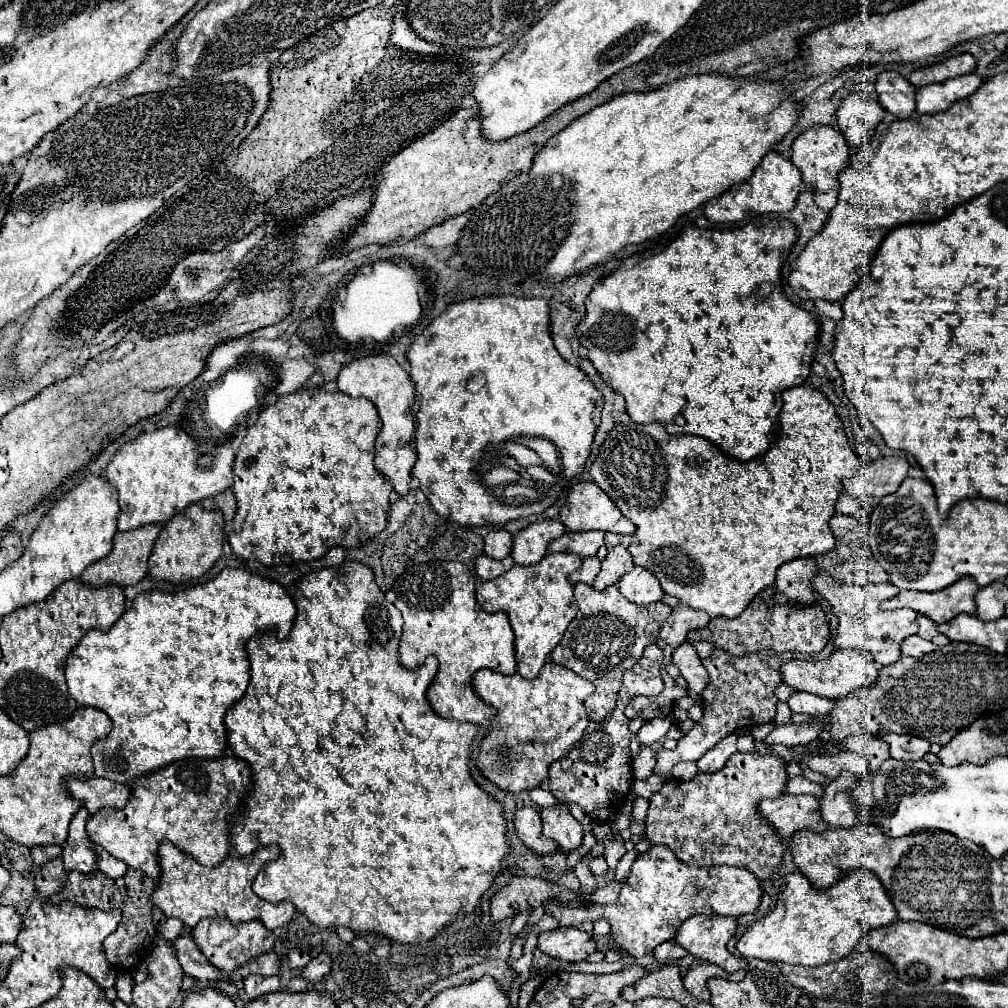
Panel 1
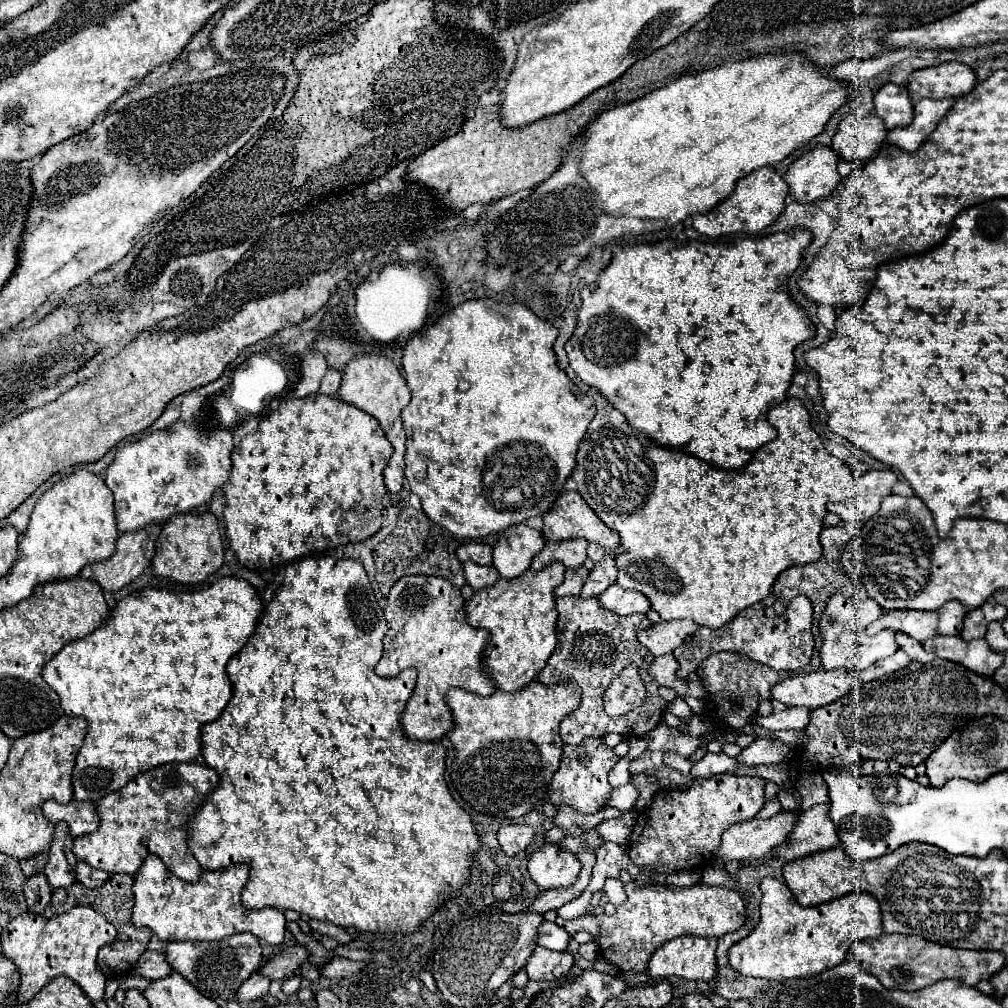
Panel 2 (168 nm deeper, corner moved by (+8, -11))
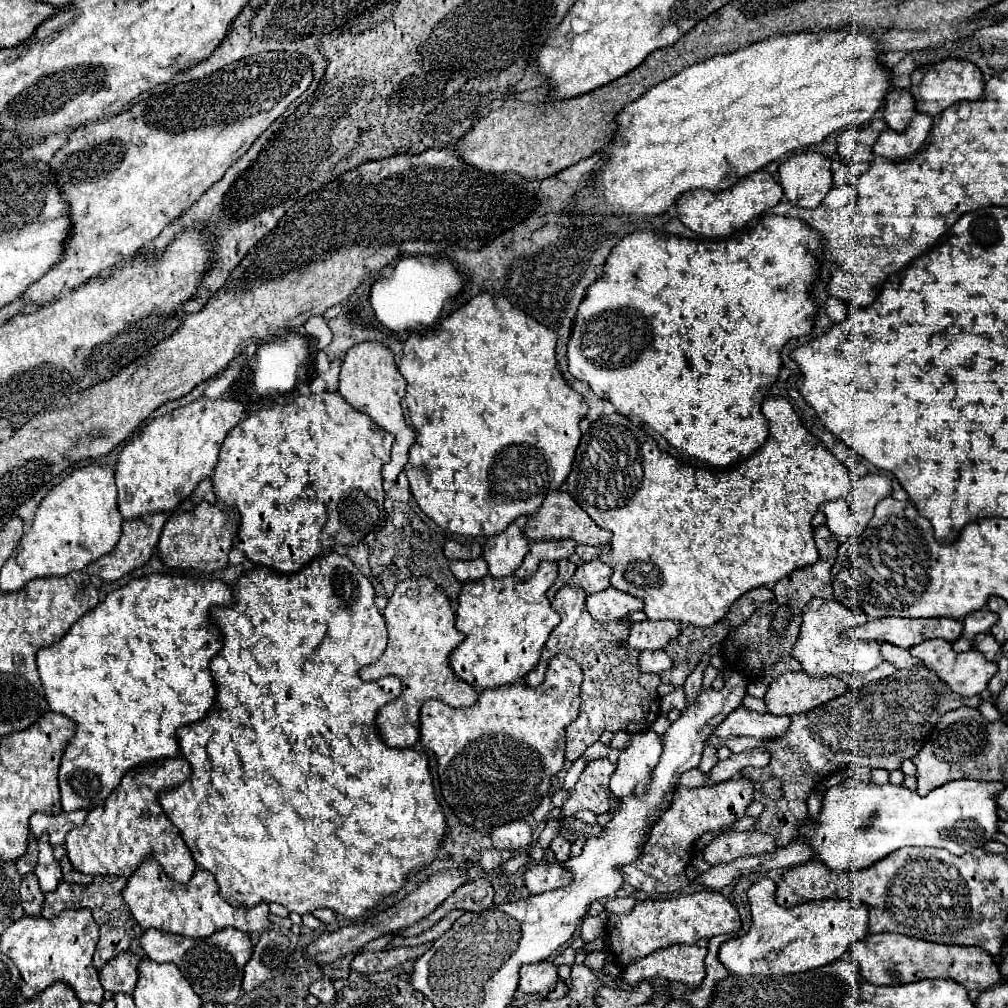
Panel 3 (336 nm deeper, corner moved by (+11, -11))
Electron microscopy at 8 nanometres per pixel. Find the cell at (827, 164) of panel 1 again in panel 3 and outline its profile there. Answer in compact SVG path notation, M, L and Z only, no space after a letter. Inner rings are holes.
M813 151L793 155L779 165L779 185L793 205L815 209L833 187L831 161Z

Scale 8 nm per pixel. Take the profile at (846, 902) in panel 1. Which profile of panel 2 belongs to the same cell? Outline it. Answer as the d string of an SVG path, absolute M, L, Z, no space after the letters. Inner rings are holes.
M766 877L760 883L760 889L760 923L748 937L730 947L730 965L742 975L768 981L812 977L840 965L852 943L874 939L884 933L880 905L872 893L848 893L824 905L802 907L786 883L774 877Z

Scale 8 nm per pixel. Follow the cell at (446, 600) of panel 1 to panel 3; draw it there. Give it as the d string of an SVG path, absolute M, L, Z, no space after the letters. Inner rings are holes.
M425 577L401 581L385 611L385 621L389 629L389 643L385 653L373 665L359 671L363 681L372 682L388 675L401 679L401 695L379 709L377 713L377 733L389 745L397 749L409 749L417 743L417 717L423 701L439 699L449 707L469 707L477 701L477 691L467 683L455 679L449 667L451 651L465 639L461 631L455 629L455 615L451 611L445 593Z

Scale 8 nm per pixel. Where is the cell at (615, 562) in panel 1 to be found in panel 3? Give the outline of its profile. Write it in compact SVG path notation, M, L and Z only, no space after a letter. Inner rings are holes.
M595 557L589 563L583 563L583 565L577 567L569 585L571 587L581 587L587 595L593 595L593 593L599 593L599 591L609 587L611 575L613 575L611 567L601 563L601 559Z

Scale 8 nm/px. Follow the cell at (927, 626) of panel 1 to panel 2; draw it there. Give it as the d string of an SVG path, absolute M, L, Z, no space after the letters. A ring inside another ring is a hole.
M896 633L896 643L898 643L898 647L900 647L910 659L914 659L914 661L918 661L918 663L930 663L930 661L936 657L936 653L924 651L922 643L918 643L916 639L912 639L912 637L904 635L904 633Z

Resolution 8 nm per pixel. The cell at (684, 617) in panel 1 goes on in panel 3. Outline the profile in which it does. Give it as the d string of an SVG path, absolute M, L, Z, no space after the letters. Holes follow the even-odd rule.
M641 621L641 623L633 623L631 631L629 631L629 645L633 649L645 651L645 649L663 649L665 643L673 637L679 635L681 623L679 621Z

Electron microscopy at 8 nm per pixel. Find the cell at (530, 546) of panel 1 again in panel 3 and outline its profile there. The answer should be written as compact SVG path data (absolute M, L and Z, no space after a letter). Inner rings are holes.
M511 523L501 535L487 537L483 545L483 559L487 561L489 573L493 577L505 577L523 563L527 549L529 541L525 539L523 531L515 523Z

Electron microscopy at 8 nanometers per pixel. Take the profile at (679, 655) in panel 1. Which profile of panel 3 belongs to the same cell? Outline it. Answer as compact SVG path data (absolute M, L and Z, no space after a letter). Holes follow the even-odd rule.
M659 649L659 651L641 651L639 655L639 669L643 673L661 673L670 669L673 666L673 662L669 655Z

